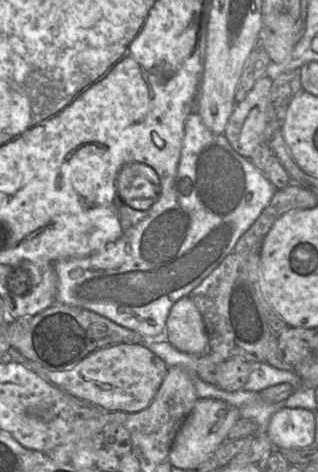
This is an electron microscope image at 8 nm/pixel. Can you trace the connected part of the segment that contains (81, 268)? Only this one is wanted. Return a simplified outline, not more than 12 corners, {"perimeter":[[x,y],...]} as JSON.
{"perimeter":[[198,113],[167,203],[82,258],[56,303],[144,336],[169,368],[214,369],[167,318],[277,189]]}

